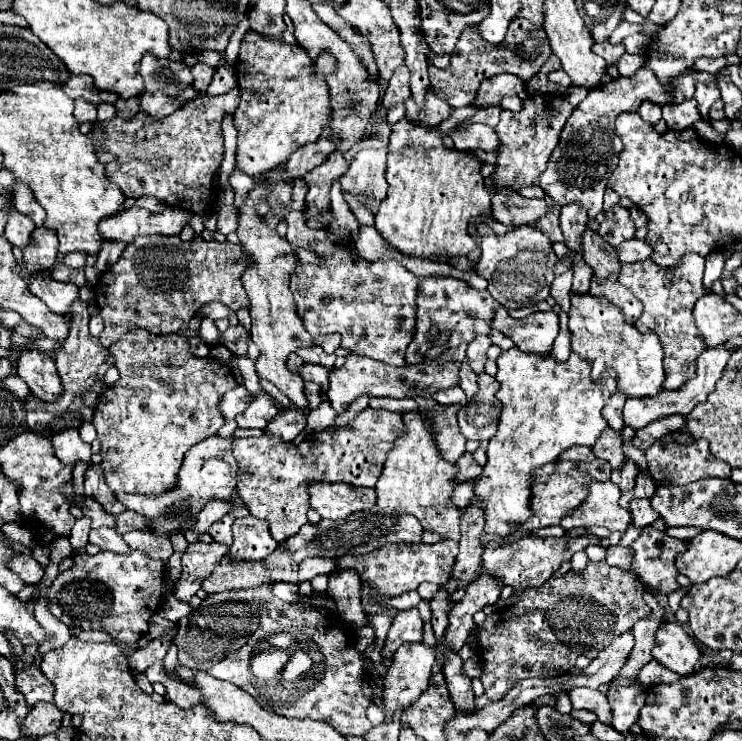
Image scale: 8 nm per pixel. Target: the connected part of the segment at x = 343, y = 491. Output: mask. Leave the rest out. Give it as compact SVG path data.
M322 481L310 485L310 507L316 509L324 519L344 519L350 513L374 507L374 503L376 489Z

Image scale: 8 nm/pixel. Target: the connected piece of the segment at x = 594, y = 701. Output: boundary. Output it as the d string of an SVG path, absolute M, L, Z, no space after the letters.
M572 689L570 691L570 699L574 709L588 709L594 711L598 715L598 721L610 725L610 705L604 693L600 693L598 689Z

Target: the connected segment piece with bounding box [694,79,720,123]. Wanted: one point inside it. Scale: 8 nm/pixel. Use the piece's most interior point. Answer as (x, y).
(705, 94)

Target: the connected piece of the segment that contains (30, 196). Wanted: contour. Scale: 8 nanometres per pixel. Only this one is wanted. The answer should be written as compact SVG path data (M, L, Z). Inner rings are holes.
M16 181L14 183L14 207L20 211L20 213L26 213L36 227L42 227L44 225L44 209L42 205L38 205L38 201L34 199L34 193L28 189L26 183L20 183Z

